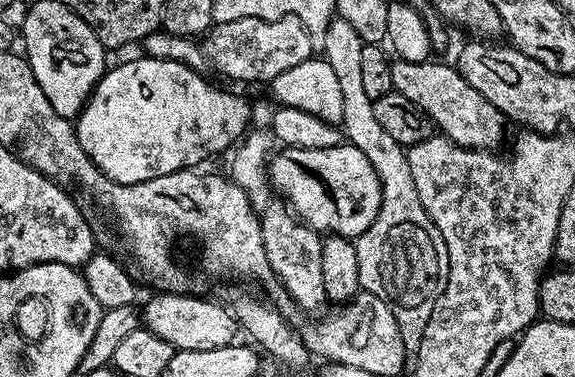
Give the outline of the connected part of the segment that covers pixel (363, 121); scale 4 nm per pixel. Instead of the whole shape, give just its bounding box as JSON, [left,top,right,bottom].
[322,16,449,355]

